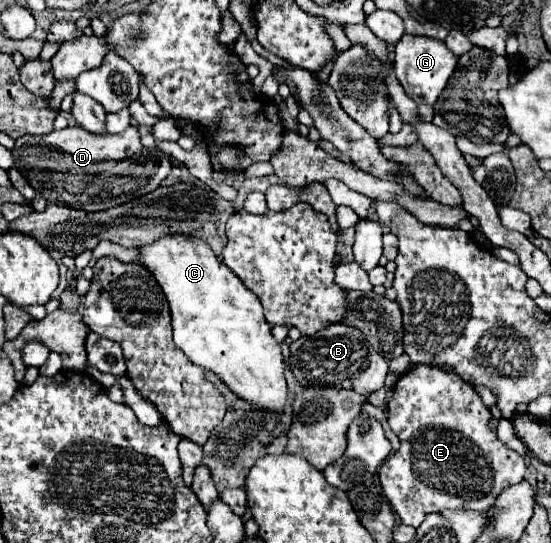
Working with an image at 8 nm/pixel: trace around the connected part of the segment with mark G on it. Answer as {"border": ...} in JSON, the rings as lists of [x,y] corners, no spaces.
{"border":[[[402,35],[402,39],[394,47],[394,73],[404,87],[406,95],[416,101],[418,105],[434,105],[440,97],[442,89],[446,87],[454,67],[456,67],[456,55],[446,49],[442,41],[426,39],[420,35]]]}

